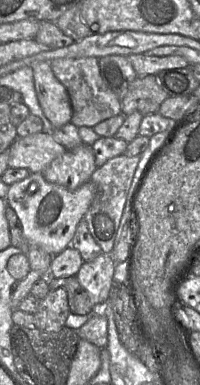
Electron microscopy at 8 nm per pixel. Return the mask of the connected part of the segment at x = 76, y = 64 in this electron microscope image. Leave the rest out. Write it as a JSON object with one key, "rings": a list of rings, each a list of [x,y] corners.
{"rings":[[[58,58],[49,61],[55,77],[66,88],[72,107],[71,123],[78,127],[94,127],[98,123],[122,114],[121,100],[104,84],[98,58]]]}

